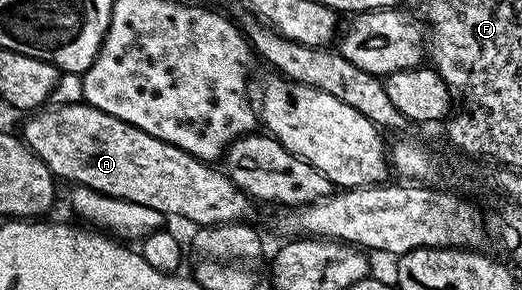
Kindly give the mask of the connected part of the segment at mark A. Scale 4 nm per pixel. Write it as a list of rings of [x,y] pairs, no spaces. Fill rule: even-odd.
[[[84,101],[63,103],[52,109],[54,111],[41,109],[30,114],[26,118],[29,120],[25,123],[23,138],[25,144],[45,162],[58,180],[66,179],[69,185],[90,187],[135,205],[147,205],[147,209],[155,209],[163,217],[178,215],[189,223],[195,223],[198,228],[236,224],[245,219],[251,200],[229,180],[220,166],[196,159],[191,153],[167,141],[159,141],[159,137],[151,137],[151,133],[143,133],[143,129],[135,129],[135,125],[127,125],[127,121],[119,121],[119,117],[111,117],[111,113],[103,113],[103,109],[95,109]]]

